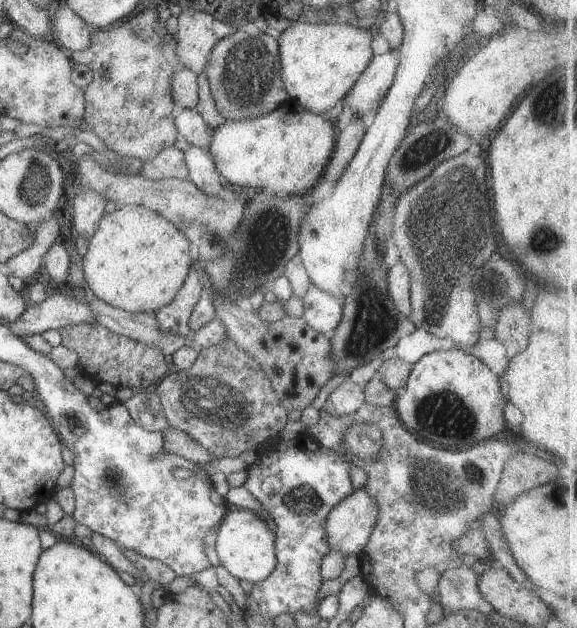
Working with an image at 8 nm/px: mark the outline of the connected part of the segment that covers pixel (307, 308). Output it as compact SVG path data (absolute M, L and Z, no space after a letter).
M314 284L310 285L303 300L303 319L306 324L325 334L329 339L334 336L343 313L343 298L328 294Z

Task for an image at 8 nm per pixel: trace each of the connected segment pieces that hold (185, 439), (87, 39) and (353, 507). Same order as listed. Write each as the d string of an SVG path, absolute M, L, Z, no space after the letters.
M170 427L162 431L162 434L164 438L164 449L166 452L178 454L182 456L182 458L195 462L196 464L217 462L214 455L208 452L202 444L196 442L196 440L191 436L188 436L185 432Z
M60 5L51 18L50 38L68 53L82 51L90 46L95 28L78 18L68 5Z
M365 487L358 488L334 506L326 517L324 530L331 551L359 555L368 542L376 521L378 506Z

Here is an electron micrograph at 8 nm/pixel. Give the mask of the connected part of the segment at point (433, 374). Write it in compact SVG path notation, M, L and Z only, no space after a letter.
M461 347L444 351L433 351L423 355L413 364L406 380L404 394L394 400L393 406L400 420L420 439L450 448L476 444L476 440L500 434L506 428L505 409L510 404L503 394L500 378L484 362Z

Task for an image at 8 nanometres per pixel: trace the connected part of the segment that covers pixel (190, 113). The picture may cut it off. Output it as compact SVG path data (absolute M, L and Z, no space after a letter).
M196 108L178 109L175 114L175 126L179 136L188 144L198 148L208 148L214 130L206 124Z

